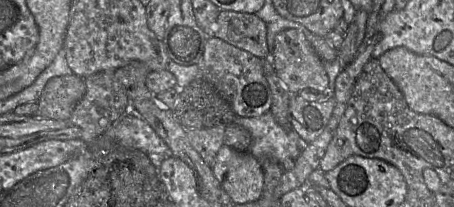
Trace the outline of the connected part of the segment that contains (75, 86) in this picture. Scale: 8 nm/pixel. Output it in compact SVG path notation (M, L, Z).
M75 73L52 77L37 100L38 117L68 120L86 91L84 78Z

